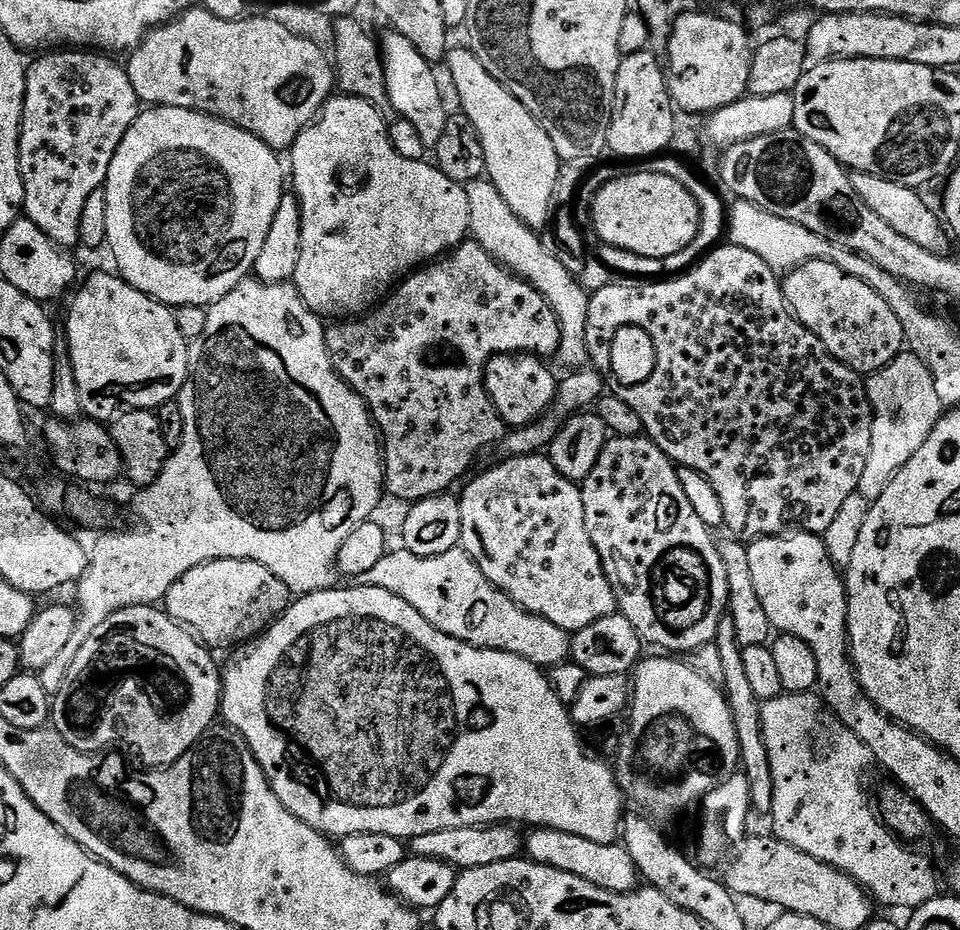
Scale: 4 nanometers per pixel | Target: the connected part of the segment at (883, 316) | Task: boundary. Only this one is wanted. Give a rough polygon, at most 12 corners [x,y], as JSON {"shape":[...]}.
{"shape":[[826,258],[783,277],[784,301],[861,374],[905,351],[866,281]]}

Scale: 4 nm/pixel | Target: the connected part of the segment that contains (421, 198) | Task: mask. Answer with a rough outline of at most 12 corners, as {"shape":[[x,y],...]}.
{"shape":[[336,94],[291,146],[294,285],[359,318],[470,236],[463,184]]}

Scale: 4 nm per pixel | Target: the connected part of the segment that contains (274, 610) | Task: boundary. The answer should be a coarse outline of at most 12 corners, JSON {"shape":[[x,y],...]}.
{"shape":[[266,566],[188,570],[164,608],[207,647],[232,650],[284,615]]}

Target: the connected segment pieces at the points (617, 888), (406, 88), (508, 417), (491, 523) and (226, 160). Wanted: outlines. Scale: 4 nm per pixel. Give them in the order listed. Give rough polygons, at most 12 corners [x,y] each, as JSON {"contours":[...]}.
{"contours":[[[553,828],[526,836],[526,856],[602,890],[635,892],[642,877],[623,843]],[[382,39],[385,86],[399,119],[435,149],[450,115],[414,42]],[[531,354],[495,356],[484,385],[509,429],[553,407],[558,376]],[[504,458],[458,496],[460,544],[569,634],[617,611],[577,481]],[[185,108],[110,162],[107,247],[173,310],[249,279],[286,168]]]}

